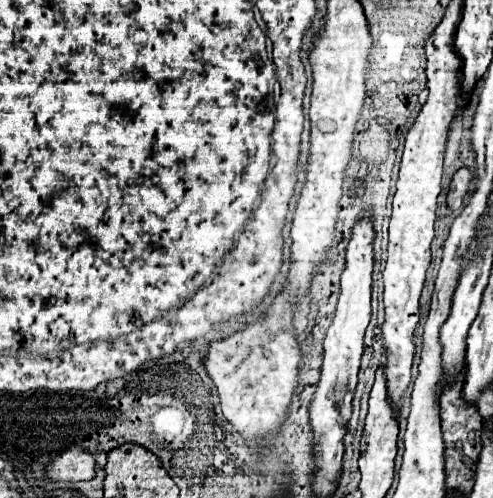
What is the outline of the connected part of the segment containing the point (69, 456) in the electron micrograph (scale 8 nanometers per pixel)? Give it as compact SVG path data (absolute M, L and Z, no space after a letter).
M70 446L54 462L46 466L46 474L52 480L78 482L78 480L90 480L94 476L94 468L96 468L94 456L80 450L78 446Z

